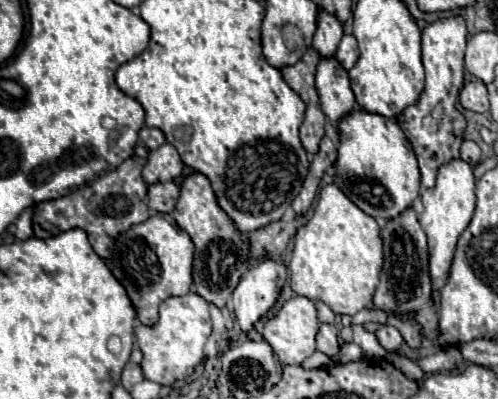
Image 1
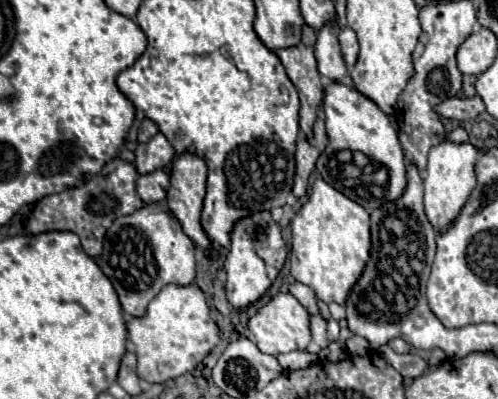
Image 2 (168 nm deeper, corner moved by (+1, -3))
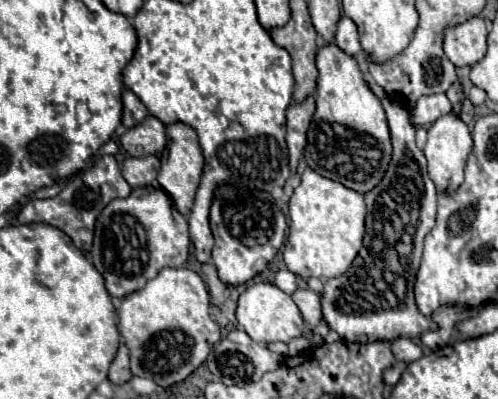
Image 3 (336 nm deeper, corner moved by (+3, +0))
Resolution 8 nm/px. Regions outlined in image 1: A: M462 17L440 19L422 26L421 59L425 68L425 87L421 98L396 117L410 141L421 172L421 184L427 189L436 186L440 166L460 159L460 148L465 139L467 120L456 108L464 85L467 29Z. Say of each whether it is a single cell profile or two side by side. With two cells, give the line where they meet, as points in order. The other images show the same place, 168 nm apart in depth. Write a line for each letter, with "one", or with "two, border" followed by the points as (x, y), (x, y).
A: one

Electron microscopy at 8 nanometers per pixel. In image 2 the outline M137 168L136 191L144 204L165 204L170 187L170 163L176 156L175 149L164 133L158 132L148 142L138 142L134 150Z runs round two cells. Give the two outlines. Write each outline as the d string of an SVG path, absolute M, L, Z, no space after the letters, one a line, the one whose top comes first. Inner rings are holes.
M158 132L148 142L138 142L134 150L134 166L137 174L151 173L156 169L169 169L176 156L175 149L169 143L164 133Z
M156 169L151 173L138 174L136 179L137 196L144 201L144 204L165 204L169 187L170 176L167 169Z

